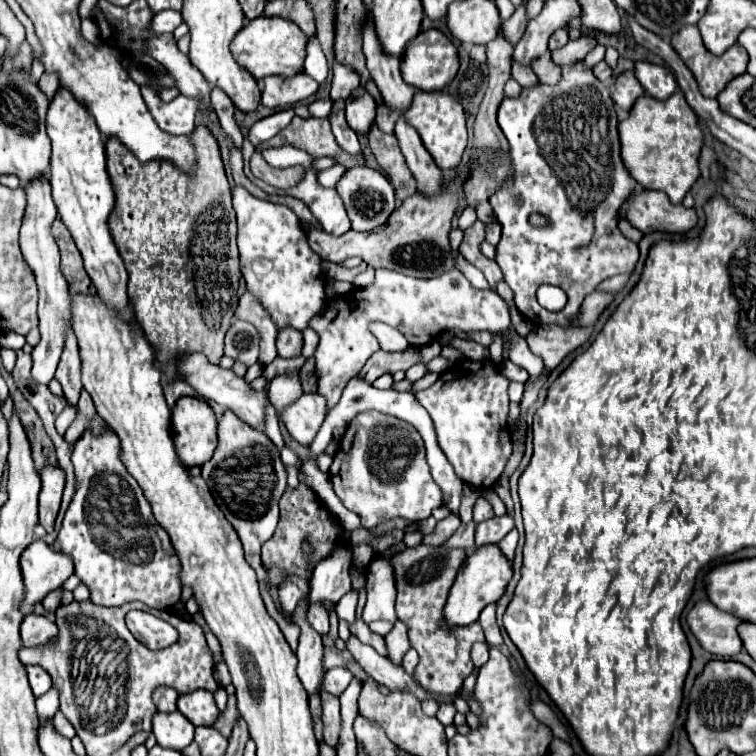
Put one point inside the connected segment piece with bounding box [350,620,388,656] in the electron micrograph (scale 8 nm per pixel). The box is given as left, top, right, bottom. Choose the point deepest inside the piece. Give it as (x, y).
(361, 631)

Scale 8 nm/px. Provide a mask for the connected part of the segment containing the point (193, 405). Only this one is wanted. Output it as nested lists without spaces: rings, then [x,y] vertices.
[[[180,398],[172,408],[172,434],[178,458],[188,468],[202,466],[216,448],[216,414],[200,398]]]

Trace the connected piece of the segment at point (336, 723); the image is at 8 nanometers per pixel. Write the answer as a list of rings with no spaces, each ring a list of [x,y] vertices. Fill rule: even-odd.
[[[324,690],[318,692],[322,698],[322,724],[324,724],[324,742],[332,748],[338,746],[338,732],[340,732],[340,704],[338,696],[330,696],[330,692]]]

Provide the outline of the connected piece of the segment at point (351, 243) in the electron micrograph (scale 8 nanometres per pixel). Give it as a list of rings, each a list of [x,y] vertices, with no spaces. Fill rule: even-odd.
[[[454,182],[452,188],[442,190],[438,196],[422,196],[414,194],[398,204],[398,208],[390,214],[388,222],[382,228],[374,228],[370,232],[346,232],[342,236],[326,234],[324,230],[316,230],[304,226],[308,234],[310,248],[318,252],[324,260],[342,262],[350,256],[360,256],[368,266],[396,270],[414,278],[434,278],[454,268],[456,252],[450,248],[448,234],[450,222],[456,208],[464,208],[462,182]]]

